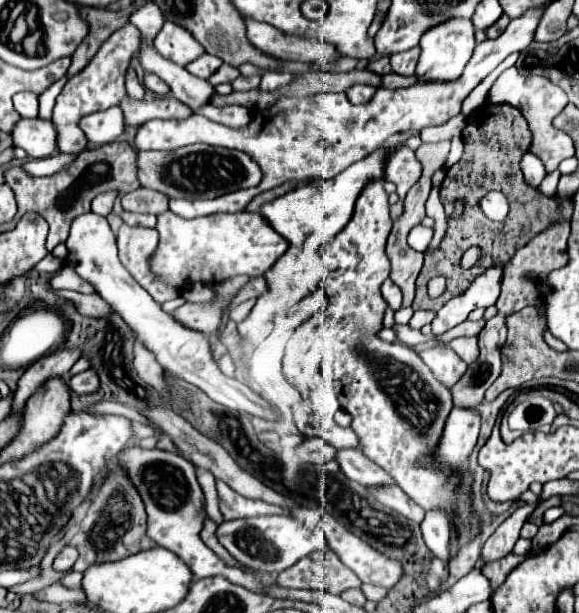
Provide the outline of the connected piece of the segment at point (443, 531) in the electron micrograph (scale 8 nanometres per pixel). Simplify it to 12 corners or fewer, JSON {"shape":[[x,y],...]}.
{"shape":[[441,512],[427,514],[421,532],[427,548],[449,560],[449,522]]}

